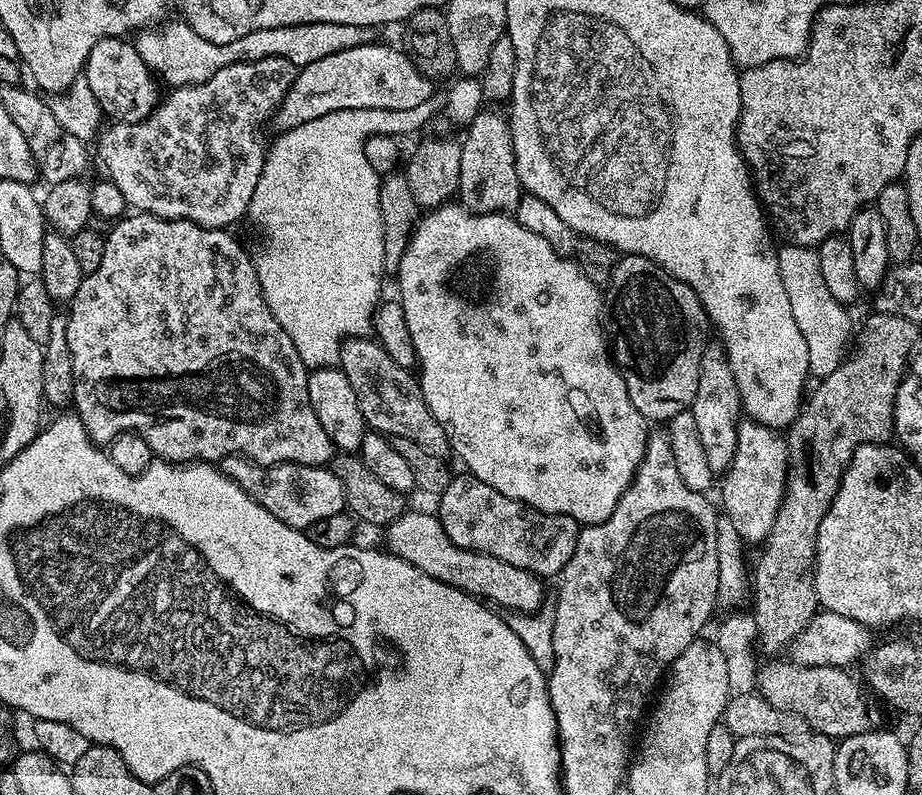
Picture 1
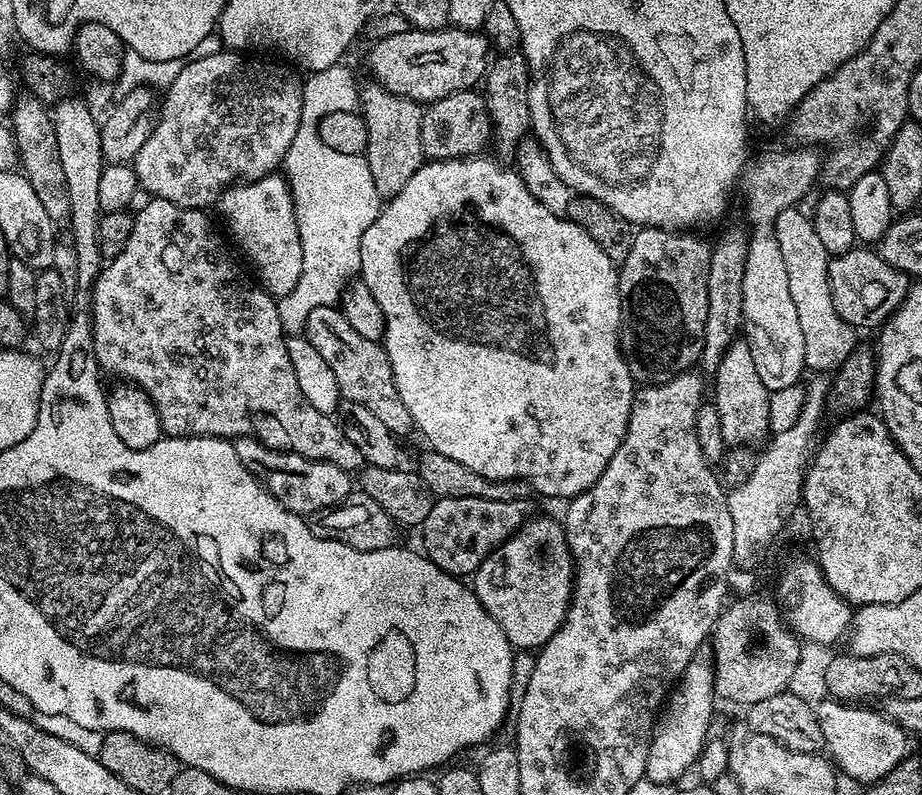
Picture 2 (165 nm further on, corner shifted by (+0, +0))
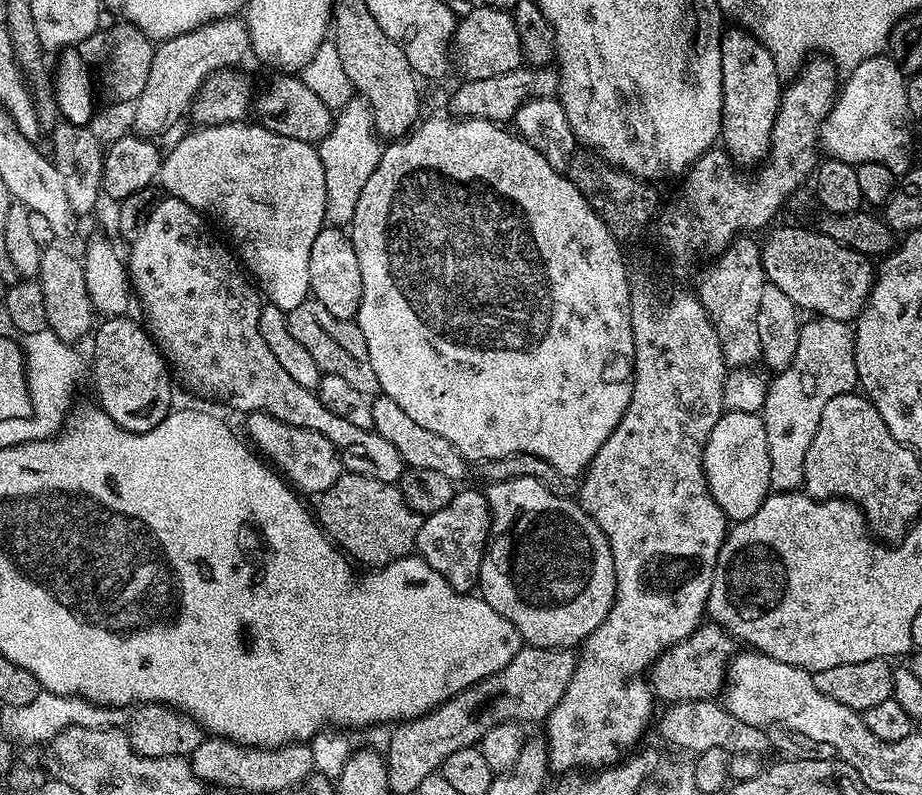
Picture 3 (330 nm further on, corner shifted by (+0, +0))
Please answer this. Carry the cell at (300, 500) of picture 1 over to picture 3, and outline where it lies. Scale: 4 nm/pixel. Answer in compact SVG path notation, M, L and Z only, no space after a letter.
M265 412L247 413L243 420L244 428L248 431L247 439L254 445L255 451L268 461L297 493L309 492L309 497L315 498L330 490L334 482L338 482L342 471L340 453L336 451L330 438L322 438L322 434L309 428L290 426L274 418L274 414Z

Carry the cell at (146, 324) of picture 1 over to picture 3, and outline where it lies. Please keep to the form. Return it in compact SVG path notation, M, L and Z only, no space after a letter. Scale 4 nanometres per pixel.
M165 195L154 214L150 214L150 222L146 222L138 238L131 241L132 253L126 256L130 288L135 299L136 296L140 299L140 308L144 311L143 323L148 335L168 361L175 379L204 396L217 396L225 400L230 407L237 408L240 414L265 412L274 414L274 418L290 426L314 430L322 434L322 438L330 438L340 453L343 471L366 474L366 478L378 478L387 484L396 484L406 467L402 454L398 454L398 450L394 450L394 446L390 446L390 442L386 442L386 438L382 438L375 430L361 430L359 426L346 422L346 418L330 414L330 410L322 406L315 391L298 386L298 382L294 382L294 378L290 378L290 374L286 374L286 369L278 363L278 358L274 358L260 329L261 293L242 271L237 257L233 253L232 257L224 249L223 242L204 223L205 217L196 209L178 198Z

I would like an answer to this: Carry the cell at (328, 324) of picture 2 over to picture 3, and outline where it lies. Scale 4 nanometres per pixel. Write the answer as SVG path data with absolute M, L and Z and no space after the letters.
M315 298L304 300L302 306L294 306L294 310L287 313L287 318L290 334L294 334L294 338L298 338L298 343L310 353L310 358L318 362L321 373L339 374L340 377L346 378L346 382L352 383L363 396L369 398L380 392L378 374L374 374L374 366L370 366L370 350L366 350L366 338L362 338L362 330L357 324L350 320L334 318L334 314L330 314L330 310L326 310L326 306L322 306L322 302Z

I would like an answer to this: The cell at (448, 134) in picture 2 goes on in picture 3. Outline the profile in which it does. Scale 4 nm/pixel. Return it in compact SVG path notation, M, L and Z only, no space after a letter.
M521 66L507 71L506 74L484 79L467 79L463 83L449 95L449 113L459 119L485 119L499 124L513 121L517 110L534 93L537 96L552 96L559 91L559 75L548 66L539 69Z

